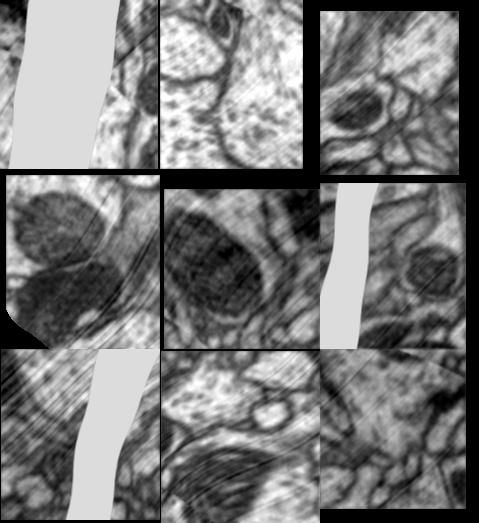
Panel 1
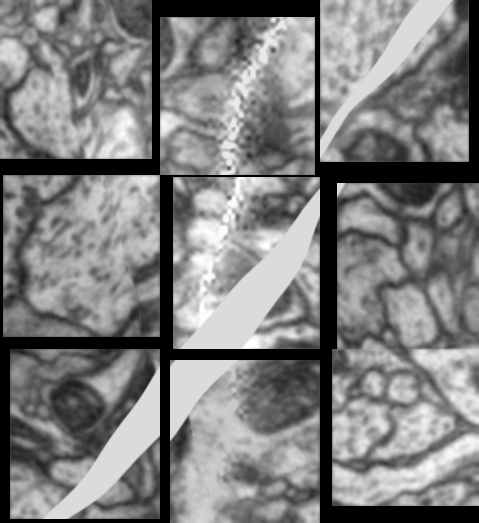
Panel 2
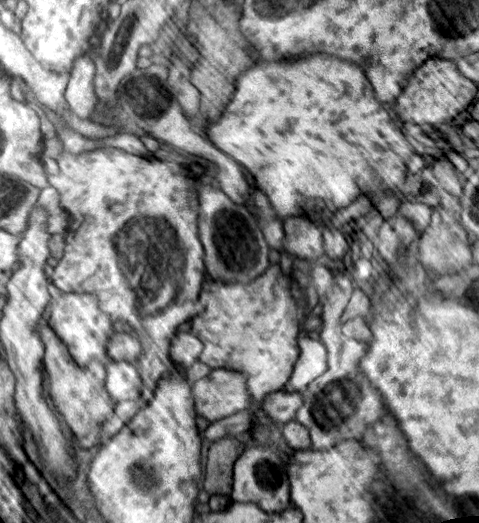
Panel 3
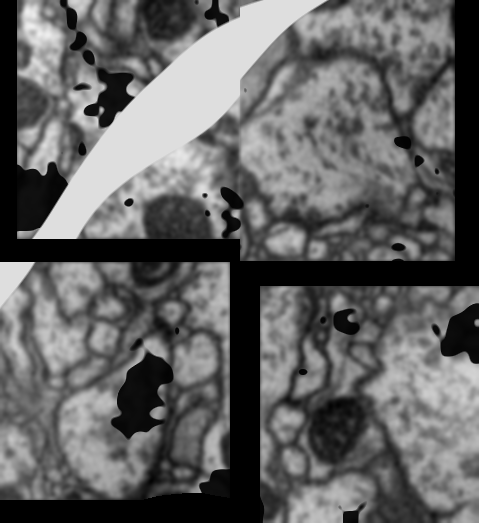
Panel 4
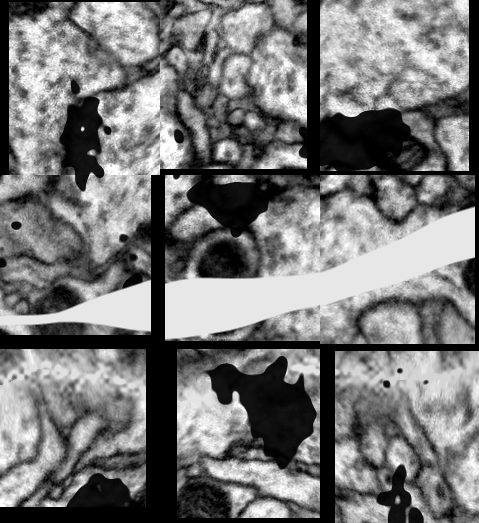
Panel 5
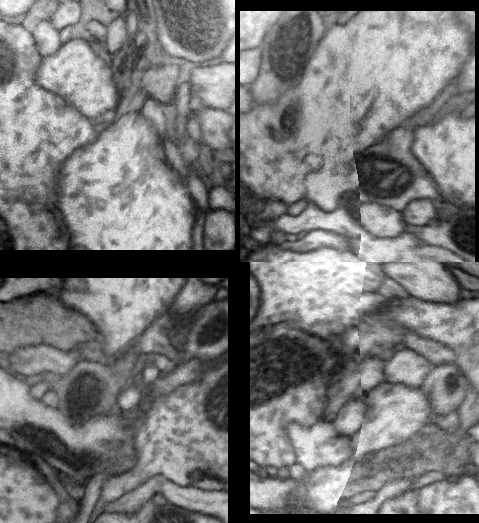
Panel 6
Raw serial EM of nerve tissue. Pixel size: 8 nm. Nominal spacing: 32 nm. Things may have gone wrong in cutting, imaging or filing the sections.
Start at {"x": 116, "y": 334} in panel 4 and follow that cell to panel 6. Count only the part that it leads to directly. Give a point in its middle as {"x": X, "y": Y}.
{"x": 407, "y": 367}

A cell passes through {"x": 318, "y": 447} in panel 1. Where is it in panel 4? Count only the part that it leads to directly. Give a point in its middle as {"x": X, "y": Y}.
{"x": 106, "y": 306}

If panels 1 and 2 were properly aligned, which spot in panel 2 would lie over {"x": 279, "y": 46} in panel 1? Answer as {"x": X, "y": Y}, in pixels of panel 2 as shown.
{"x": 119, "y": 149}

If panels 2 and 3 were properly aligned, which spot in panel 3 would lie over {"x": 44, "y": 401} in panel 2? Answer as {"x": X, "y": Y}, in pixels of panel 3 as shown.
{"x": 149, "y": 65}

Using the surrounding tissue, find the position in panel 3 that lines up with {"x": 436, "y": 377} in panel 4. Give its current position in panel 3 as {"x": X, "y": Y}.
{"x": 422, "y": 329}

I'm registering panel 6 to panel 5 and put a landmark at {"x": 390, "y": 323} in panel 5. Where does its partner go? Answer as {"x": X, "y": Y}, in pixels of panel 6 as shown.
{"x": 412, "y": 267}

